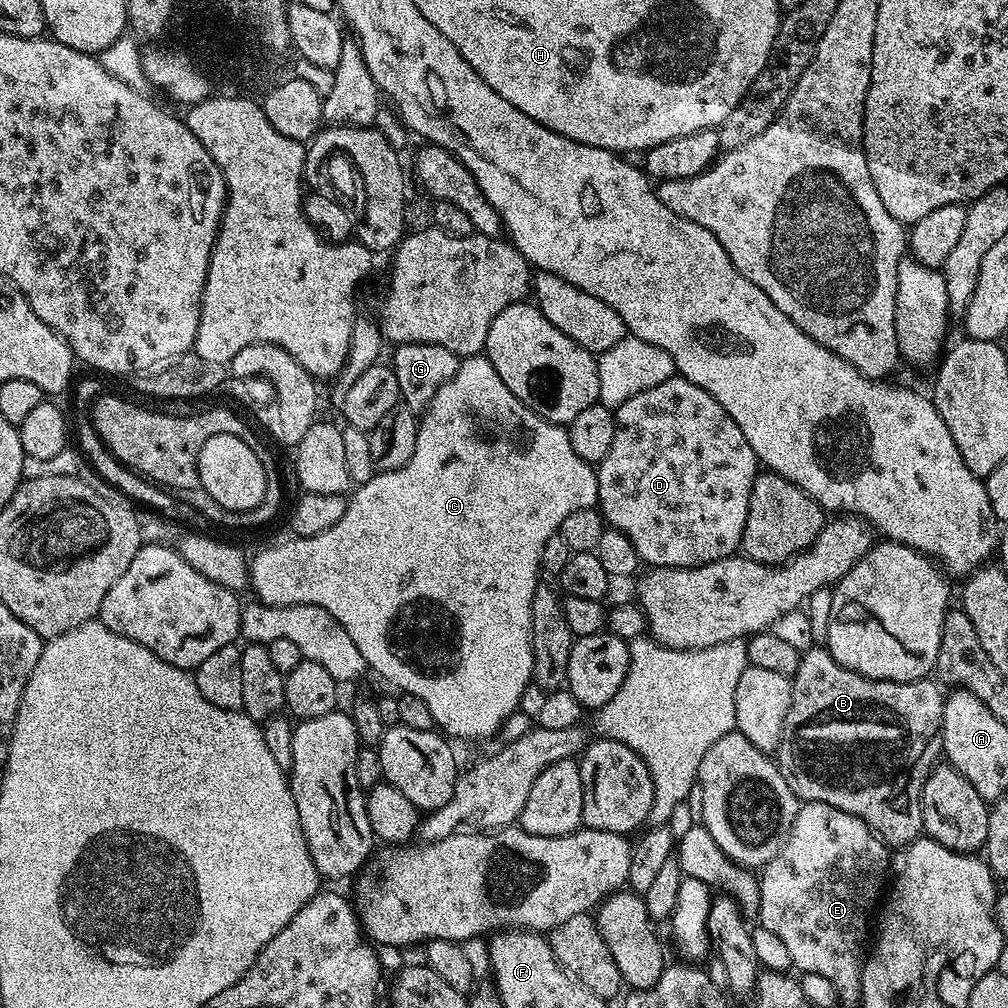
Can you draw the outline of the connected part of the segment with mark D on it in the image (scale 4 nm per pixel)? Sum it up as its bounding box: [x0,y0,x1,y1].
[596,374,758,568]

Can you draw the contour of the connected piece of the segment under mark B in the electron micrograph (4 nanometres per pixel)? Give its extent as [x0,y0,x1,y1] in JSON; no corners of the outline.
[774,646,945,846]

